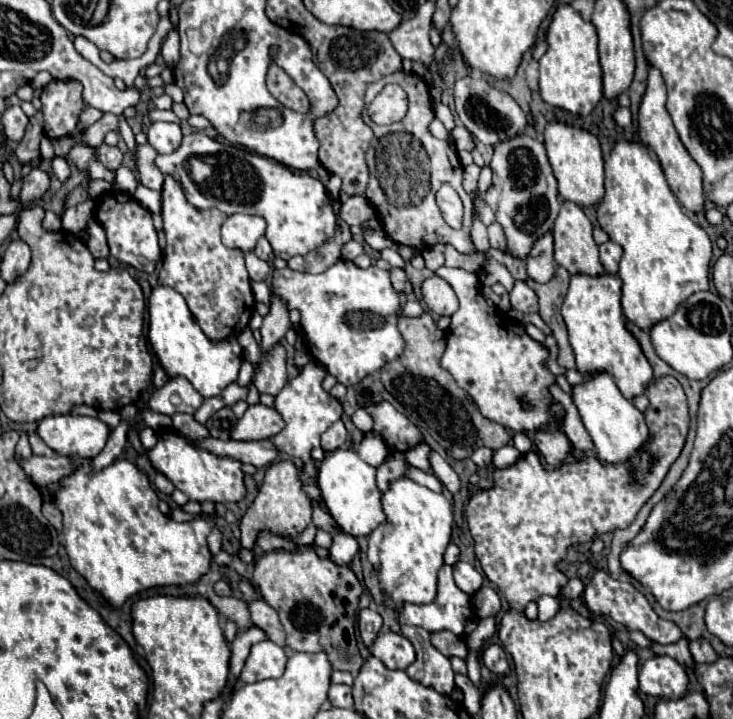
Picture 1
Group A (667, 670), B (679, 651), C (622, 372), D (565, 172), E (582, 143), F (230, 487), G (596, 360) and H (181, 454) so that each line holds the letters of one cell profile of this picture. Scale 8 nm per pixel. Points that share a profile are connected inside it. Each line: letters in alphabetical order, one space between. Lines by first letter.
A
B
C G
D E
F H

